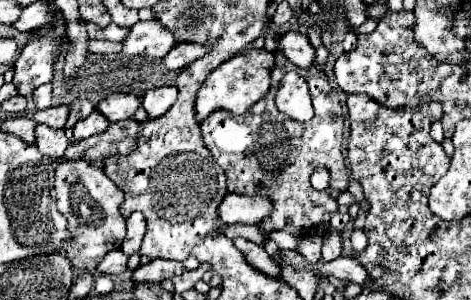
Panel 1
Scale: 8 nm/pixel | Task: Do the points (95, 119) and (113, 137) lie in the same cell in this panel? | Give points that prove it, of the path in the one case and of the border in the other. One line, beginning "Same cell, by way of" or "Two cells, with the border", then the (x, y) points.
Two cells, with the border (74, 141), (85, 140), (90, 136), (98, 135), (99, 133), (105, 132), (106, 128), (108, 128), (108, 126), (111, 123)

